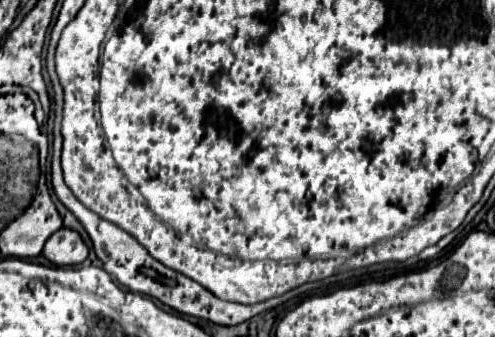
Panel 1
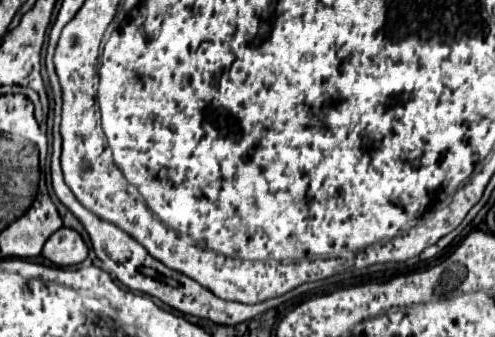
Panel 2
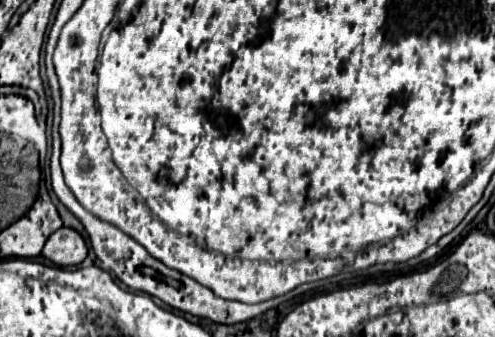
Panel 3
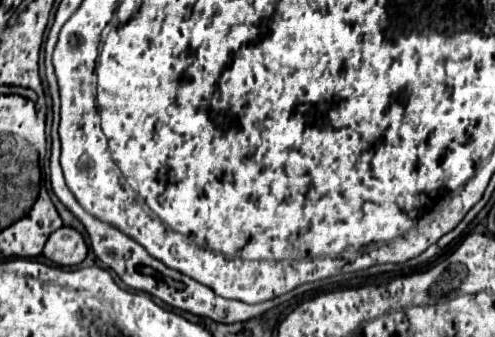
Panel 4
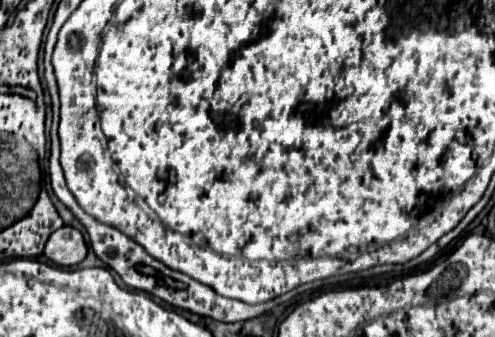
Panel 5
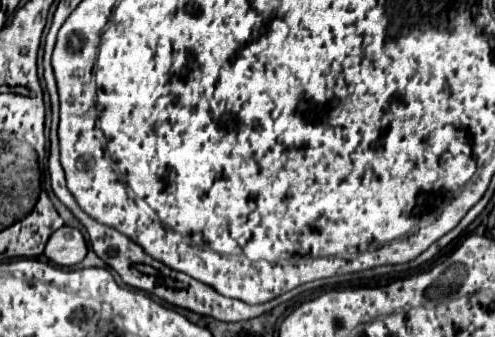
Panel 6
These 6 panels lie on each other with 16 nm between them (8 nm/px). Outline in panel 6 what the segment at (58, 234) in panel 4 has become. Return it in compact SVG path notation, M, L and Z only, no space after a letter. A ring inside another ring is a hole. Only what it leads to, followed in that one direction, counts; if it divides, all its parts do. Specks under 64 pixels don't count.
M62 226L50 236L44 256L58 266L74 266L86 256L86 240L80 230Z

